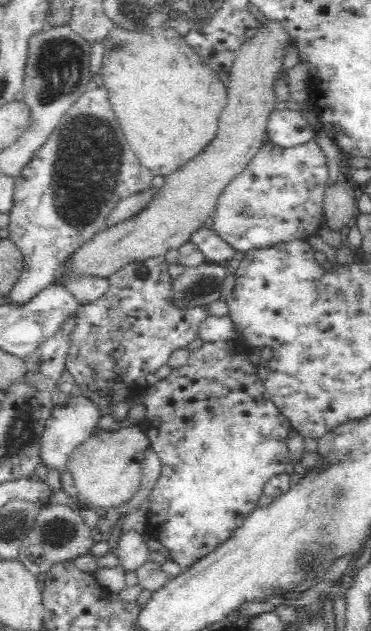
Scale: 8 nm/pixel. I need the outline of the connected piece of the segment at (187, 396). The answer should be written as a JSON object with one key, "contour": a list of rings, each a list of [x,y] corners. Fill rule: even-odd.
{"contour":[[[238,339],[209,342],[199,347],[199,349],[191,350],[189,359],[183,366],[172,368],[167,377],[146,388],[142,403],[146,411],[143,423],[148,430],[146,434],[150,439],[150,447],[157,453],[162,465],[159,479],[148,497],[146,525],[153,527],[153,531],[157,535],[154,539],[164,546],[164,553],[167,558],[185,569],[212,554],[216,547],[227,541],[233,535],[233,532],[243,525],[245,518],[257,508],[257,502],[262,495],[265,483],[273,476],[282,474],[285,471],[285,465],[289,463],[287,436],[293,428],[289,419],[279,412],[279,409],[269,398],[266,385],[257,376],[257,365],[249,360],[249,349]]]}

